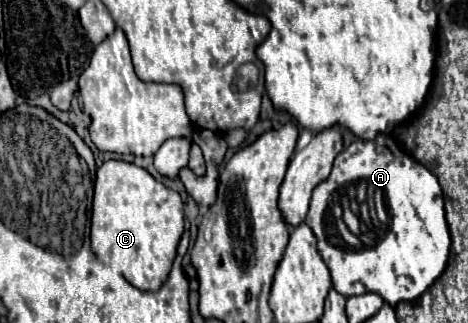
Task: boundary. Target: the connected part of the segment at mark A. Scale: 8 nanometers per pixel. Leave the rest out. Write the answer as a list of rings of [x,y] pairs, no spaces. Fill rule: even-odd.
[[[379,135],[375,137],[375,141],[353,141],[347,149],[343,149],[333,163],[333,171],[327,177],[327,181],[319,183],[313,191],[311,203],[309,203],[309,215],[305,219],[305,223],[311,227],[311,231],[317,237],[317,249],[321,259],[325,261],[325,265],[329,267],[331,273],[331,281],[333,281],[333,289],[337,293],[341,293],[343,297],[351,297],[351,295],[363,295],[363,293],[377,293],[381,295],[381,299],[385,303],[389,303],[391,307],[395,307],[401,301],[415,301],[419,299],[445,271],[447,267],[447,259],[449,259],[449,249],[451,249],[451,237],[449,237],[449,227],[445,221],[445,209],[443,209],[443,191],[441,185],[437,181],[437,177],[425,169],[419,161],[415,161],[413,157],[409,157],[407,153],[403,153],[395,141],[387,135]]]

